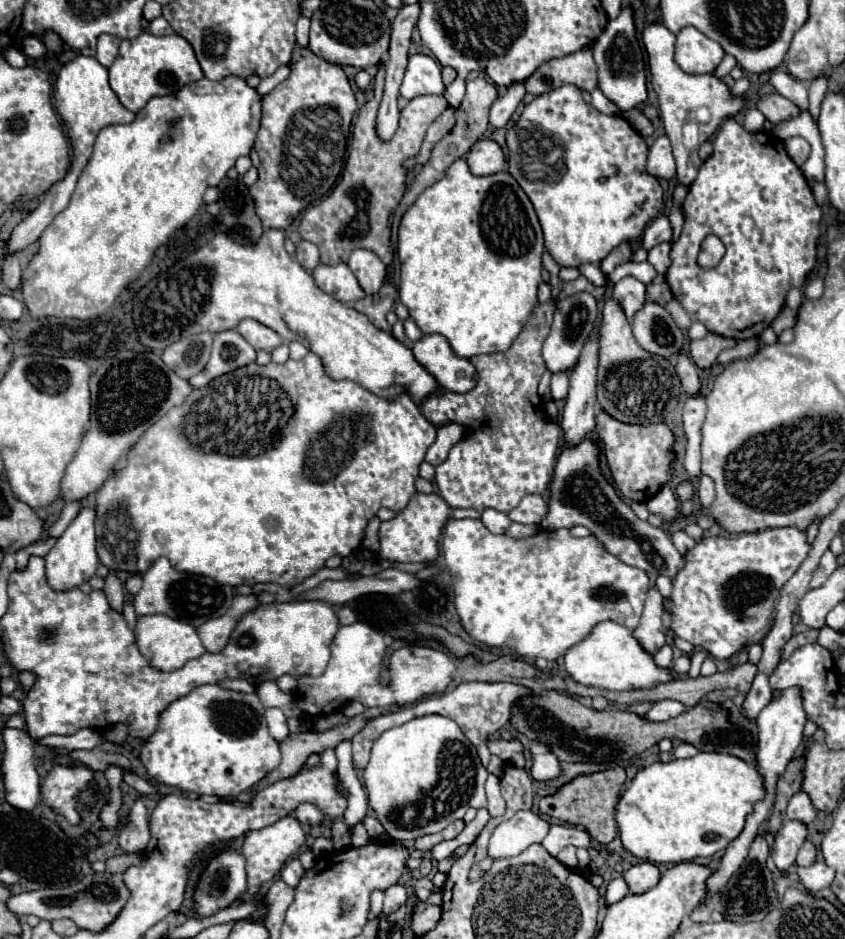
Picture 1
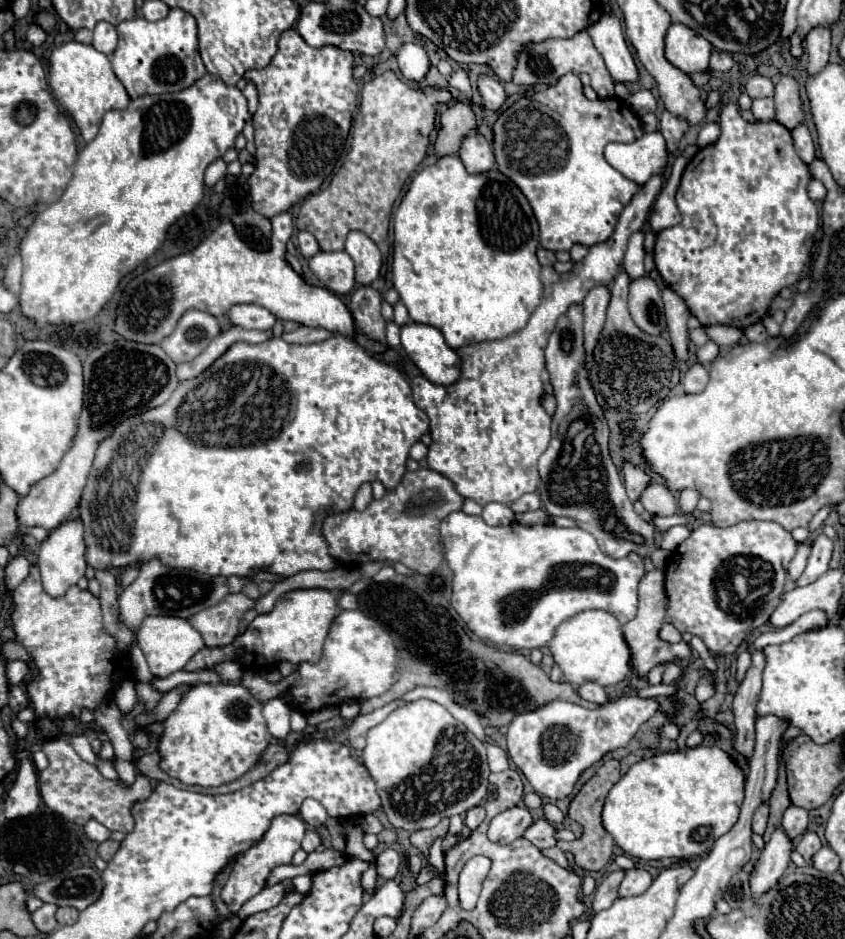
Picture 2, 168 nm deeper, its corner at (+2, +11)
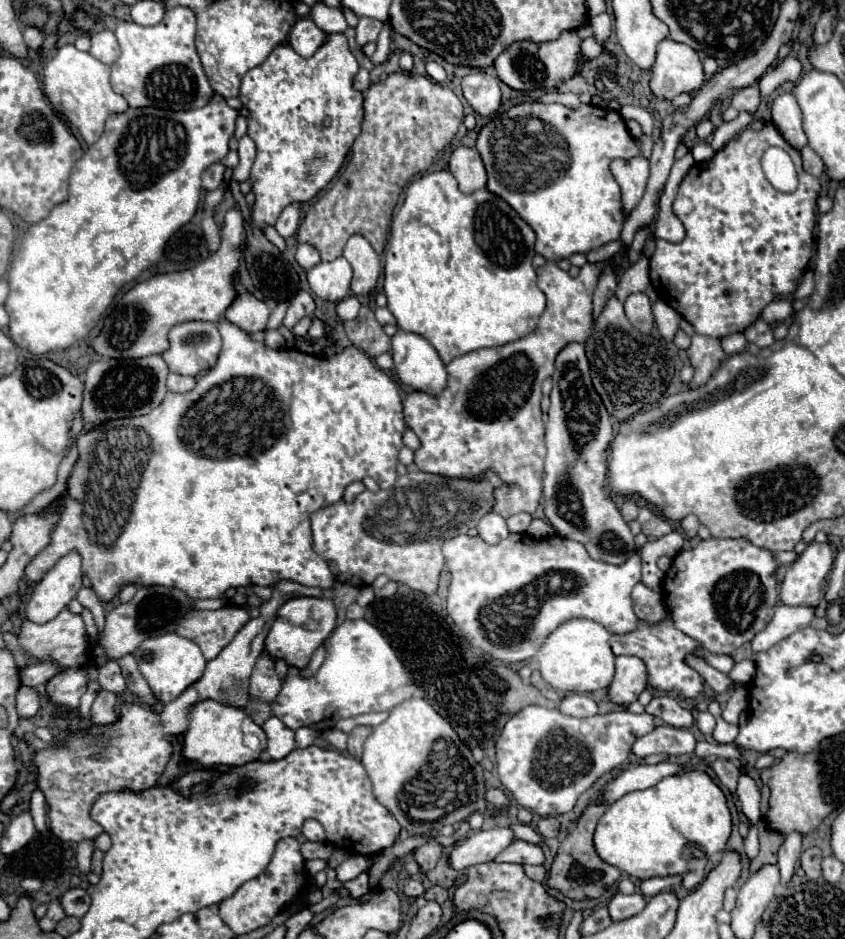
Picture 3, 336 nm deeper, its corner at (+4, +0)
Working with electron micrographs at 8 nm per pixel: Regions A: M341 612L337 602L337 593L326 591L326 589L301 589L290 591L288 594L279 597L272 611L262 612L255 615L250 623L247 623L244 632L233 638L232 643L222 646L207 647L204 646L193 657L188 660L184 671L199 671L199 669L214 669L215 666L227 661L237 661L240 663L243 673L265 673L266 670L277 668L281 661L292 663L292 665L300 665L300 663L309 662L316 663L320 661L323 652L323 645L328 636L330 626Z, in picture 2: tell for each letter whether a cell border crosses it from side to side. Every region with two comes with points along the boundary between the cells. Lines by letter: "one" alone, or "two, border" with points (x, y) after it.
A: one

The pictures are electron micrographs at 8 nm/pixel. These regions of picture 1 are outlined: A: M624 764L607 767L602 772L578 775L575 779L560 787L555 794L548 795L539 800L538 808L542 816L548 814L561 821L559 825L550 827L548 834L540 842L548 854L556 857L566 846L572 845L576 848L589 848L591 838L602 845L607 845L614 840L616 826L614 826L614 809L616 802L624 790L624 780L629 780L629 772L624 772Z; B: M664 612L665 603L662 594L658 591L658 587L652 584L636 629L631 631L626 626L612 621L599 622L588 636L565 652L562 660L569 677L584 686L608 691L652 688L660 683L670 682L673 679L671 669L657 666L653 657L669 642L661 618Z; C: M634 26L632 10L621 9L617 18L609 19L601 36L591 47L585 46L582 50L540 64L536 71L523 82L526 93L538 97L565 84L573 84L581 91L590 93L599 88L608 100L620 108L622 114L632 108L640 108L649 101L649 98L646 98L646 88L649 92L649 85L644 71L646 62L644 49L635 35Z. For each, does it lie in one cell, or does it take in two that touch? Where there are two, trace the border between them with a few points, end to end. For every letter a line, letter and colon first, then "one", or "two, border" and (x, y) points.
A: two, border (561, 823), (578, 825), (591, 837)
B: two, border (632, 631), (631, 635), (652, 655)
C: two, border (591, 47), (596, 67), (599, 87)

